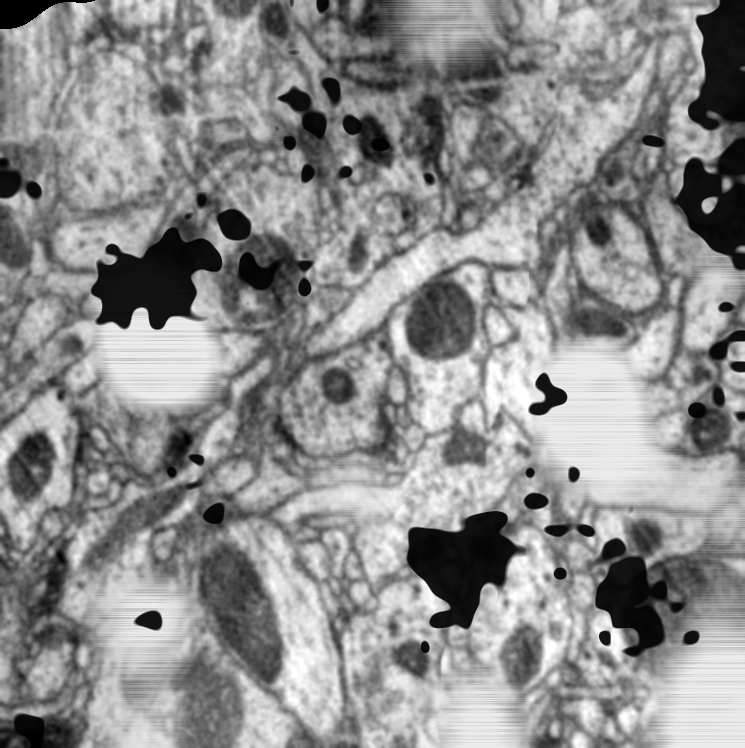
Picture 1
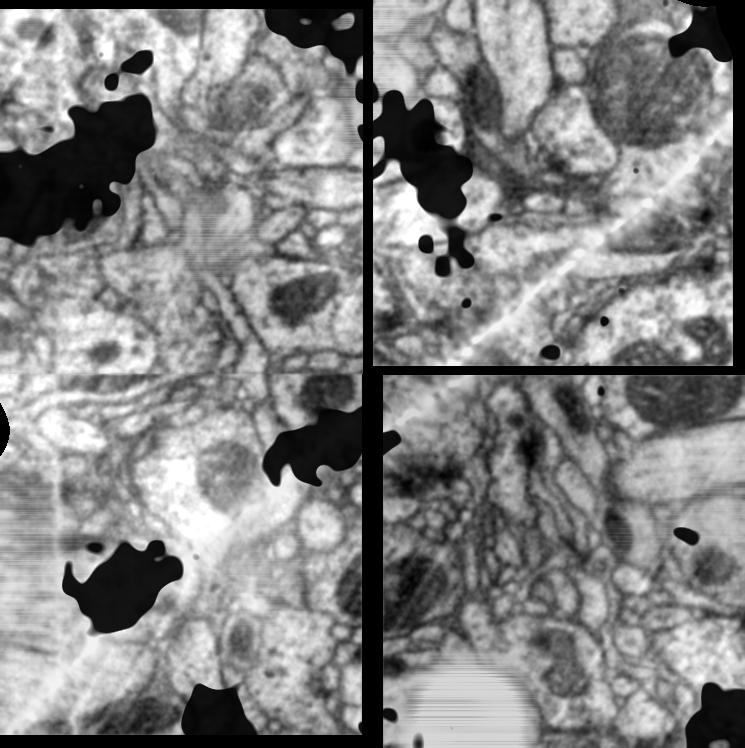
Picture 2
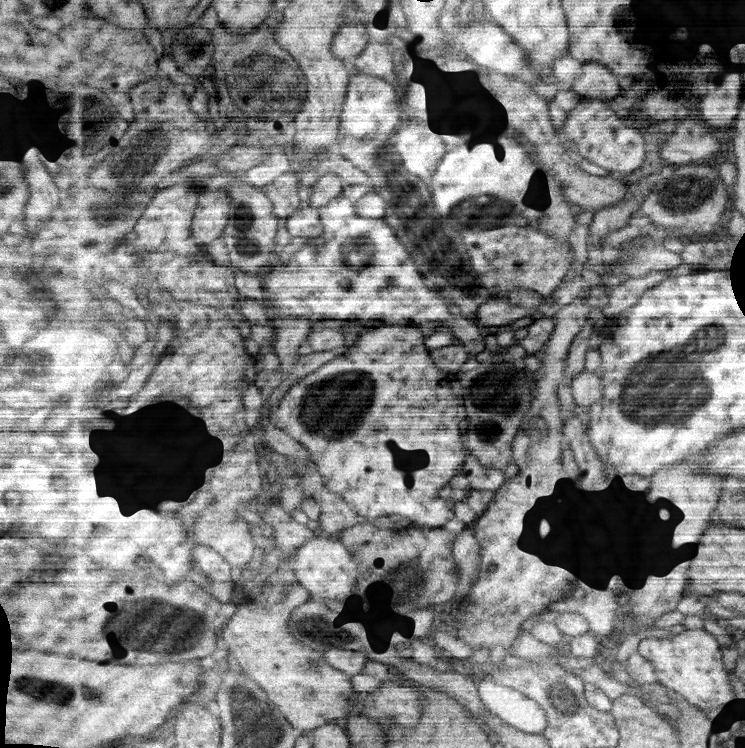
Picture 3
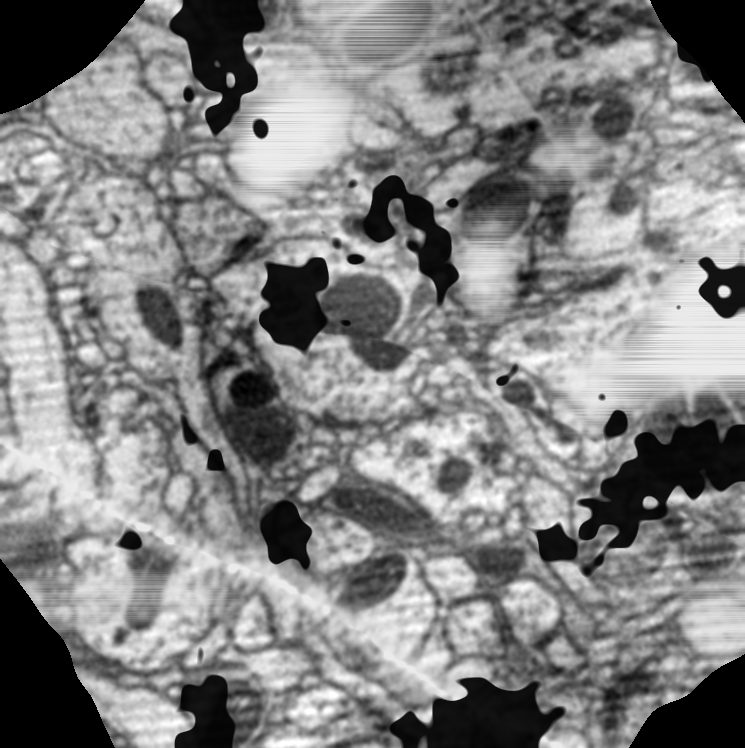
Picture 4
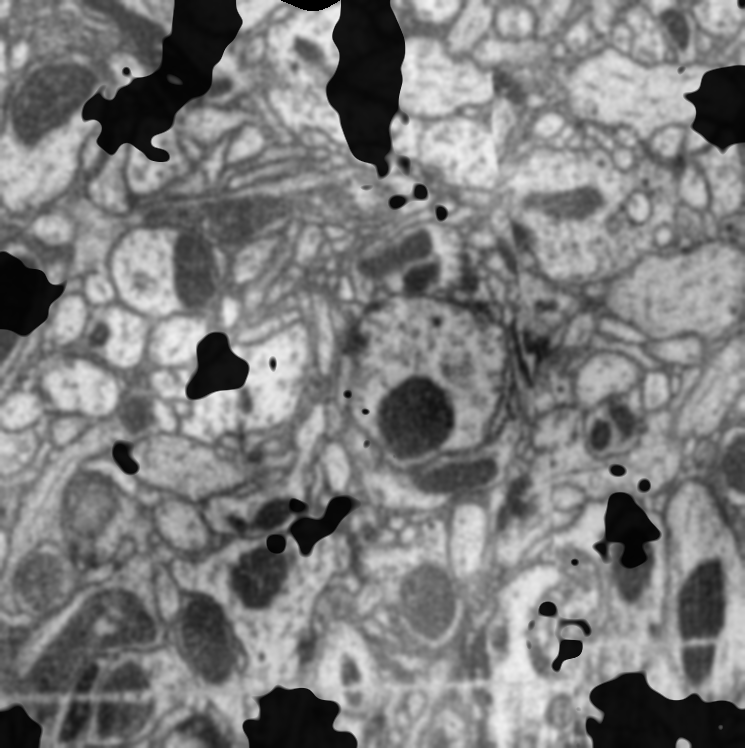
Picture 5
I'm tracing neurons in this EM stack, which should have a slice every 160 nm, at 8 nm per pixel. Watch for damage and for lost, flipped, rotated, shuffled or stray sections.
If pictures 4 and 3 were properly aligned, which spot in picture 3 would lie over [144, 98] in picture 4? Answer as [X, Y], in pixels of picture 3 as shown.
[395, 705]

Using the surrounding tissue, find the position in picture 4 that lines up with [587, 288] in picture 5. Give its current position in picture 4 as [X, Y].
[174, 215]

